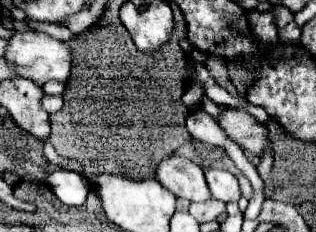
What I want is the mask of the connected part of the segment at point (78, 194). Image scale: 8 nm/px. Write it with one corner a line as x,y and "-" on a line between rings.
66,169
52,171
46,183
62,203
76,205
76,207
86,201
86,195
90,191
90,185
82,175
78,175
76,171
66,171

